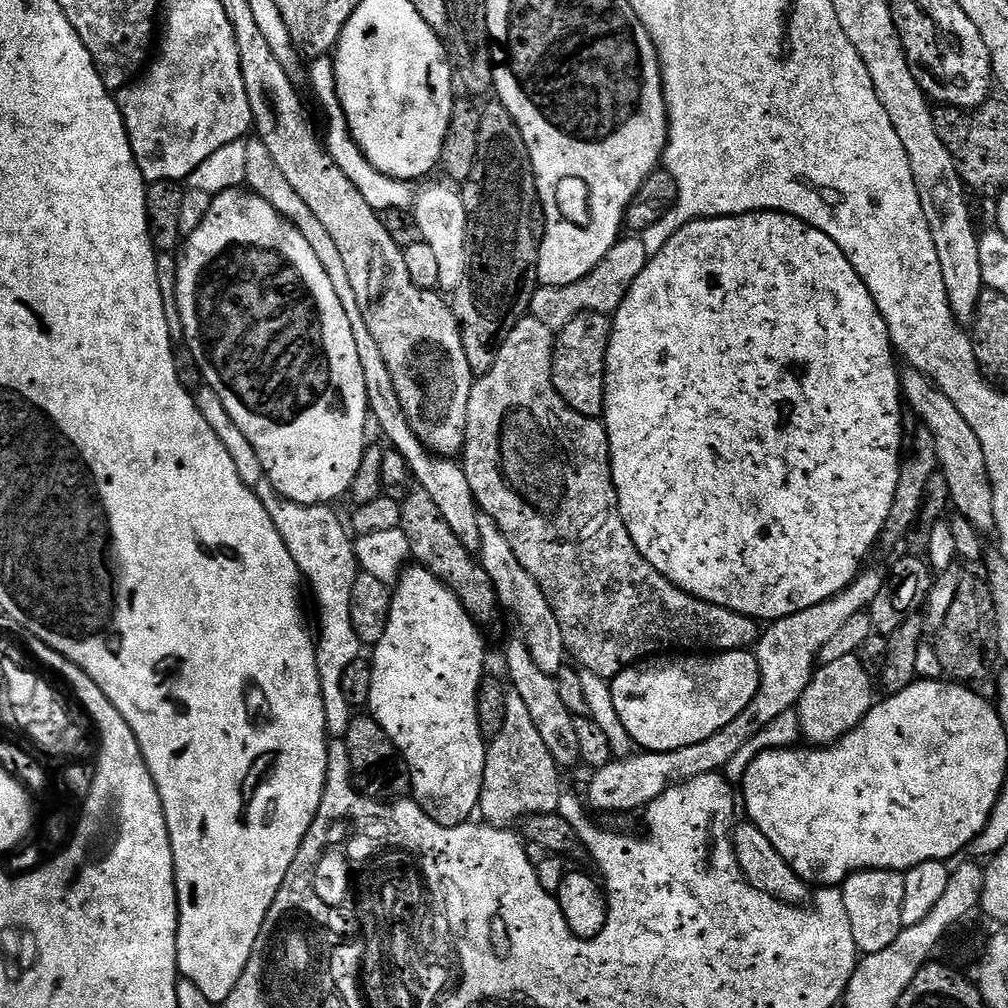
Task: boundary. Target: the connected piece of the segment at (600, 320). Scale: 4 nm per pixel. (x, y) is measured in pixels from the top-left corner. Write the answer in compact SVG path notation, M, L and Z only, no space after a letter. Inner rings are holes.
M584 312L565 328L559 329L552 350L552 381L565 402L583 416L593 418L604 414L604 371L608 357L608 339L612 322L605 313Z

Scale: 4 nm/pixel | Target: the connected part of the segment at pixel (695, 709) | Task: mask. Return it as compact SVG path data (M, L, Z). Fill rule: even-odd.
M748 650L711 654L660 654L625 668L610 683L614 694L614 710L618 710L618 718L622 718L622 726L626 726L633 745L646 752L669 752L682 750L682 746L706 742L710 734L718 734L722 726L730 726L730 722L734 722L734 718L746 710L750 698L754 698L758 692L760 671L755 655Z

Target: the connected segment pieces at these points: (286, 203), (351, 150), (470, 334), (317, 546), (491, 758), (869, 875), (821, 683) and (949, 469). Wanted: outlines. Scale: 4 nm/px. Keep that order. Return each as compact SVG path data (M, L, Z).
M258 138L249 139L246 143L244 184L257 196L270 202L270 206L274 206L274 210L278 210L278 214L285 216L300 231L302 238L306 238L306 242L310 242L314 254L318 254L318 262L322 262L322 270L326 270L330 283L338 293L339 300L342 301L342 310L346 310L346 318L350 318L350 330L354 330L354 346L358 346L358 362L362 362L362 374L366 378L368 411L375 427L377 424L384 431L385 438L392 443L389 445L394 451L402 454L402 458L406 458L412 471L413 481L419 488L426 490L426 494L430 494L430 498L434 498L434 503L438 506L438 511L442 513L442 518L446 518L450 530L454 530L454 534L458 534L462 546L466 546L468 552L479 553L478 518L480 512L476 507L476 499L470 490L470 482L466 478L463 467L455 459L433 454L414 434L414 430L398 402L398 393L394 390L394 379L391 378L386 361L382 358L382 351L379 350L378 342L370 334L369 327L366 326L366 321L359 309L336 243L330 238L329 231L315 218L313 211L299 198L297 191L290 186L289 182L286 182L285 175L278 170L278 165L271 158L270 151Z
M331 55L318 56L307 65L308 84L312 87L312 92L316 95L316 100L320 103L320 108L324 111L324 116L328 119L328 129L322 132L322 143L327 148L330 158L337 163L342 173L346 174L350 182L358 188L362 197L375 210L377 214L385 212L388 208L403 208L405 210L413 207L416 199L417 189L411 183L395 180L370 166L370 162L362 154L362 150L354 142L352 131L348 128L348 120L344 117L342 102L338 98L336 89L336 66Z
M499 102L483 105L478 122L478 154L470 178L463 181L462 195L466 214L472 231L472 255L470 269L462 278L462 286L451 293L450 305L460 327L462 346L466 350L466 362L470 362L473 377L485 376L494 366L496 355L505 338L523 316L529 315L532 296L538 287L536 279L536 258L538 236L532 233L532 207L538 204L536 195L536 175L522 142L522 134L506 106Z
M261 482L254 489L256 497L266 506L266 514L278 526L286 550L298 566L305 583L310 584L320 614L320 630L316 636L315 661L318 664L319 685L322 686L322 700L326 713L327 732L331 739L343 739L349 729L354 712L342 693L342 675L350 663L361 657L362 645L354 631L350 618L350 598L354 582L359 576L359 564L353 539L342 529L338 512L323 504L296 504L280 496L278 490L267 482Z
M506 691L506 722L502 726L502 734L490 741L487 750L478 809L483 823L491 824L493 828L508 828L526 816L556 811L562 791L562 768L550 750L546 750L546 742L542 742L530 713L526 711L526 702L522 702L517 692Z
M865 868L848 877L842 891L844 909L857 949L864 954L886 950L886 946L890 946L906 926L902 922L902 898L906 898L904 873L885 868Z
M857 655L837 658L835 662L820 664L812 674L810 686L802 694L798 705L800 734L809 745L827 746L852 732L872 709L874 678L862 668Z
M915 370L903 373L902 396L907 407L909 404L916 411L916 416L920 419L919 423L928 428L930 434L934 434L934 446L938 450L938 471L946 478L946 486L950 486L951 507L956 508L955 511L962 518L966 518L966 522L973 524L977 532L991 533L996 527L994 490L990 482L990 474L986 470L986 454L982 454L982 442L978 442L978 434L974 434L974 430L970 430L970 422L966 422L966 418L962 418L962 414L958 414L958 406L954 406L954 402L950 402L950 398L946 398L946 394L940 391L924 373Z

